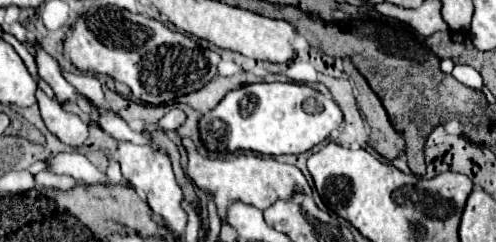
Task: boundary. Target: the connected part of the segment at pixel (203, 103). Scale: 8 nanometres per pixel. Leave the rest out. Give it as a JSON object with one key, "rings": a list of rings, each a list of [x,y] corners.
{"rings":[[[237,73],[233,77],[215,77],[211,83],[207,83],[203,89],[195,91],[195,97],[193,93],[185,95],[185,97],[179,97],[176,99],[179,103],[191,105],[193,109],[201,111],[201,113],[207,113],[209,109],[215,109],[215,105],[219,105],[219,101],[233,89],[239,89],[243,85],[249,85],[249,83],[261,83],[265,81],[263,77],[257,77],[253,73]]]}

